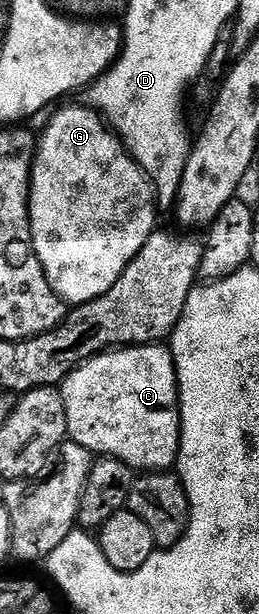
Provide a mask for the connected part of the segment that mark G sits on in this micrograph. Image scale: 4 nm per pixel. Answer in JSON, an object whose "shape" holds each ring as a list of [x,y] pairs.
{"shape":[[[72,105],[69,109],[54,114],[52,122],[45,127],[44,137],[42,133],[38,141],[36,160],[32,168],[32,196],[30,198],[32,242],[36,247],[36,254],[46,271],[48,281],[56,288],[56,293],[72,307],[84,305],[87,301],[93,301],[102,295],[106,295],[106,291],[110,291],[110,287],[114,287],[114,283],[118,283],[118,279],[122,279],[126,267],[130,267],[130,263],[138,255],[138,251],[142,251],[146,239],[150,239],[150,235],[155,233],[158,228],[158,222],[156,222],[156,213],[158,214],[156,188],[153,187],[152,180],[148,178],[148,174],[137,163],[135,157],[128,152],[125,142],[109,128],[105,118],[95,109],[81,105]]]}

